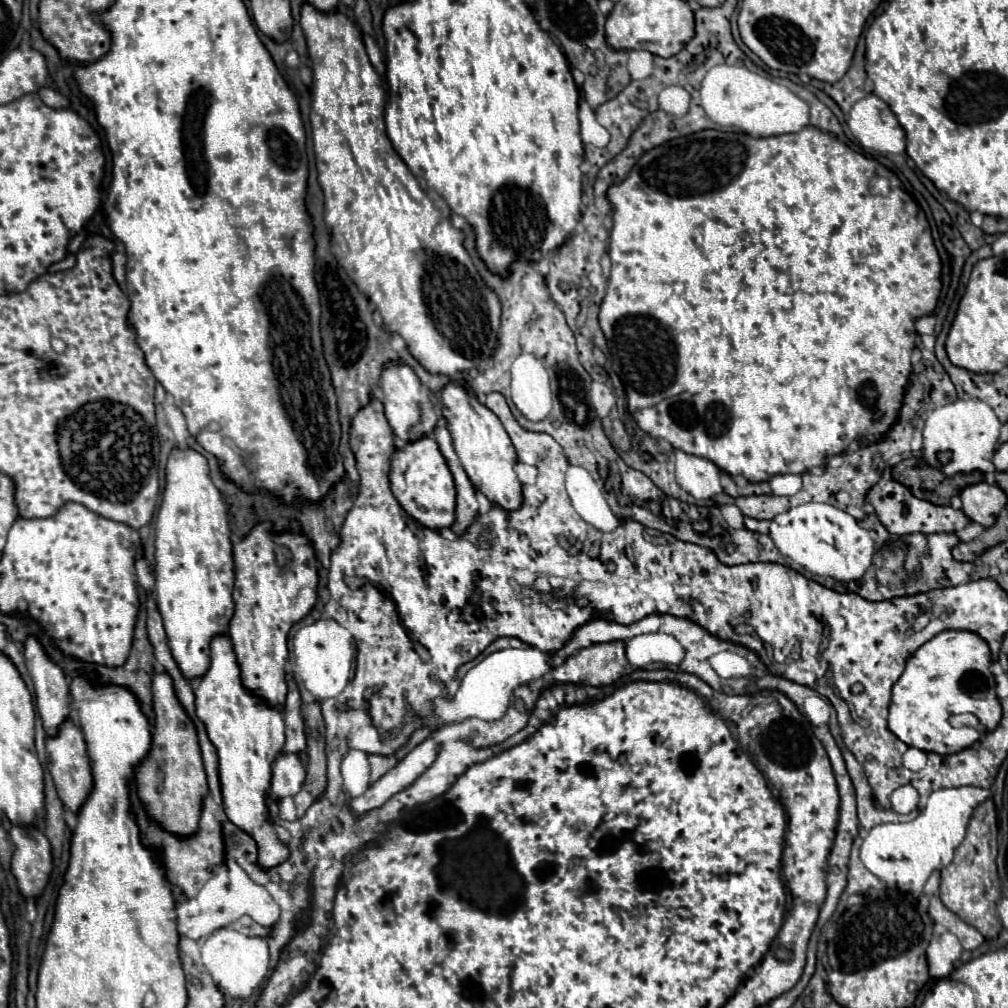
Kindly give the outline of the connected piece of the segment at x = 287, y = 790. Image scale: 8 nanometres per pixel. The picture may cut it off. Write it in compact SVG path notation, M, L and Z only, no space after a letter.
M281 753L273 761L273 779L271 793L275 797L287 797L299 793L307 777L307 767L297 753Z

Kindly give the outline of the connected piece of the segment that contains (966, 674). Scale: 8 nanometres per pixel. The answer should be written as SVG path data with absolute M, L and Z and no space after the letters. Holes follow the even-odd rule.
M945 631L921 645L899 681L893 685L889 707L889 729L909 747L951 755L965 749L965 739L959 739L959 727L949 723L951 715L973 713L987 731L993 731L1001 721L1001 705L995 695L995 679L989 671L991 653L985 641L969 631ZM977 681L977 689L985 691L983 699L969 697L963 687Z

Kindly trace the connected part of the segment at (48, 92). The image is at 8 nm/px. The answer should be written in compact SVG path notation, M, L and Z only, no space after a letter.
M49 87L39 89L39 97L45 101L45 105L49 105L53 109L67 109L69 107L69 99L65 95L61 95L59 91L53 91Z

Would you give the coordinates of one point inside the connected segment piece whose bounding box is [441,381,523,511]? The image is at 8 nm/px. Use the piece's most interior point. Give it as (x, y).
(485, 450)

